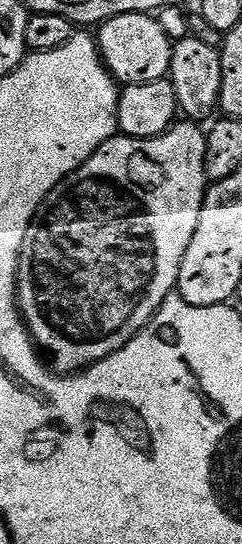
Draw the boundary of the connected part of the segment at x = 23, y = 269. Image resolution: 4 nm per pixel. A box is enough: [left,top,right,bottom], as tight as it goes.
[17,121,207,375]

